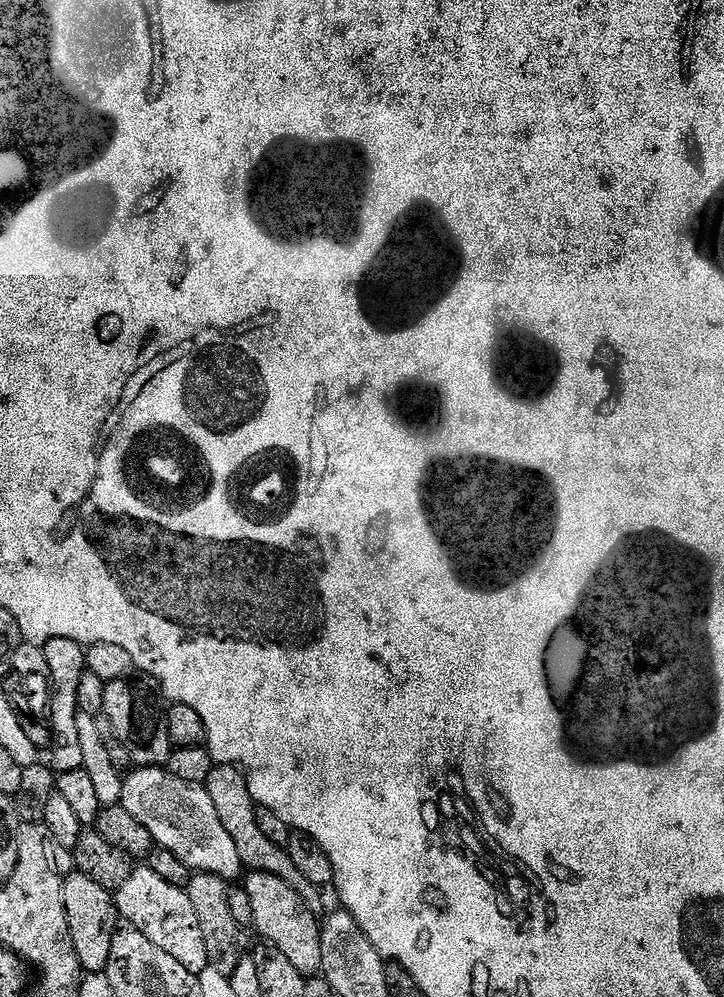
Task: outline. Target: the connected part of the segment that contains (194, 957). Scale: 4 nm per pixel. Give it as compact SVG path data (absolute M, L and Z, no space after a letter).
M147 866L133 867L130 878L122 882L122 886L114 894L117 913L125 925L137 928L154 946L166 950L166 954L178 958L186 970L199 973L209 967L206 954L206 942L202 939L202 926L198 922L198 914L194 914L194 906L190 906L190 898L185 889L166 882L166 878L154 874Z

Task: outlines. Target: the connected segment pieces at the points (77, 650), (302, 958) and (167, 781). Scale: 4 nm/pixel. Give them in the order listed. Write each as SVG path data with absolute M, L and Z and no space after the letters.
M54 638L47 640L42 645L46 666L48 667L47 679L52 679L52 720L50 727L52 730L52 742L50 753L52 760L50 767L56 773L66 770L78 770L83 768L82 758L82 738L78 738L78 726L76 725L76 714L78 712L78 681L86 671L85 665L85 645L79 644L70 638Z
M249 871L243 877L242 887L254 909L254 928L260 931L259 939L278 946L278 950L282 950L282 954L305 978L315 977L322 966L321 921L318 916L307 908L306 902L292 886L274 874Z
M140 766L132 771L136 772L124 776L120 804L146 826L159 847L178 854L193 873L209 872L232 882L236 875L239 877L245 871L238 849L229 831L222 826L204 786L182 782L182 778L170 774L164 766Z

